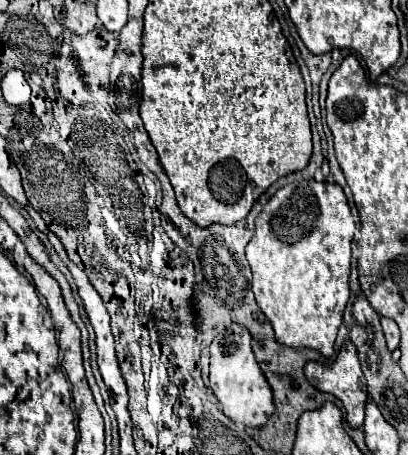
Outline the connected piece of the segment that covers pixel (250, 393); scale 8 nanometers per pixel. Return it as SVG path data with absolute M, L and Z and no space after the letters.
M234 329L232 333L218 335L210 345L210 387L222 405L222 413L244 427L262 427L274 413L270 385L254 361L250 349L250 333L246 329Z

